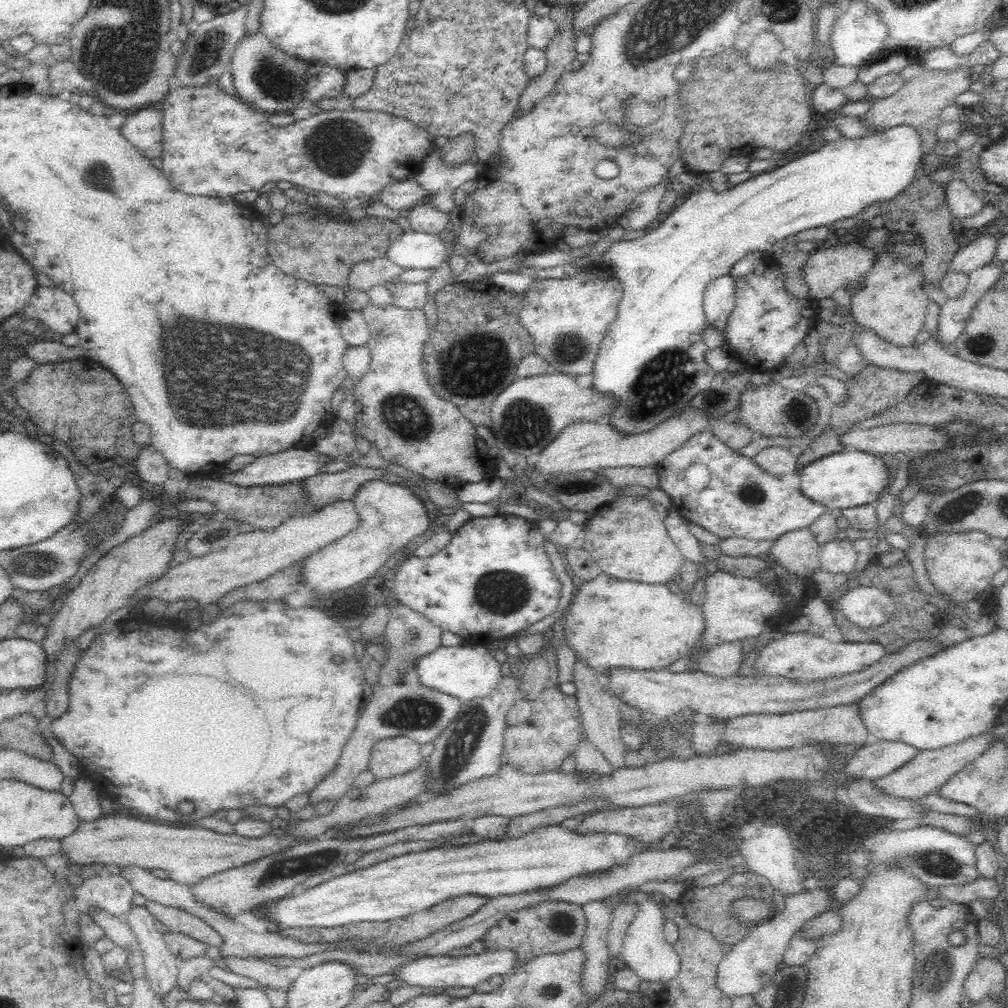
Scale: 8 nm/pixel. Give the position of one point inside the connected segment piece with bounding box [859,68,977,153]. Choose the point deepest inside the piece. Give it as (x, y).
(919, 102)

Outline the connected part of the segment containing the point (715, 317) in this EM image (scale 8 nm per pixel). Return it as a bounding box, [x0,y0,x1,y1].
[703,274,738,332]

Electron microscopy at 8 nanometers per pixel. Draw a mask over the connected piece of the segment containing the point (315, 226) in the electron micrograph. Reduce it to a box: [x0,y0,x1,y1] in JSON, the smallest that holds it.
[267,207,403,287]

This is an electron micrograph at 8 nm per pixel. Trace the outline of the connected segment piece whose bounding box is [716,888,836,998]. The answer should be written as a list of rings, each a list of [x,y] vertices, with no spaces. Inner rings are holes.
[[[812,890],[808,894],[796,894],[786,898],[786,908],[781,914],[774,914],[769,920],[751,927],[748,936],[726,950],[716,970],[716,986],[722,994],[735,996],[753,995],[762,990],[772,980],[772,976],[782,966],[786,948],[792,935],[808,919],[820,912],[835,910],[835,903],[829,890]]]

